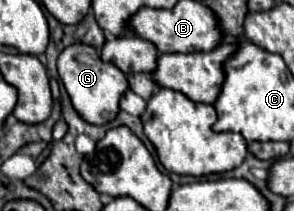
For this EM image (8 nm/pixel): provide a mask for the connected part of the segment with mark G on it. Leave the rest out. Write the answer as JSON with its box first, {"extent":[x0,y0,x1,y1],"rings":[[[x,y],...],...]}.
{"extent":[57,44,129,124],"rings":[[[73,44],[65,48],[57,60],[57,68],[63,80],[63,86],[73,102],[73,108],[77,110],[77,114],[81,114],[81,118],[85,118],[85,122],[107,124],[115,120],[119,112],[119,100],[129,88],[127,78],[119,68],[115,68],[113,64],[101,62],[101,58],[93,52],[93,48],[83,44]]]}

